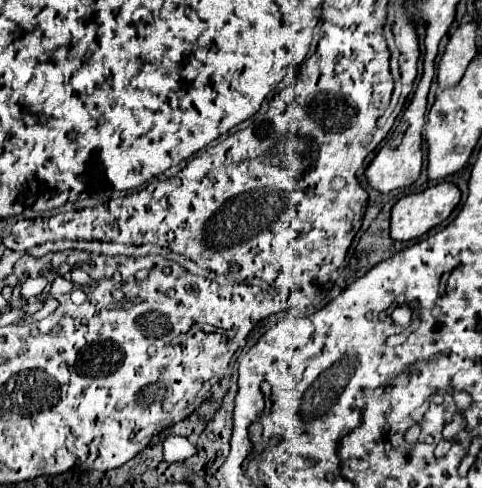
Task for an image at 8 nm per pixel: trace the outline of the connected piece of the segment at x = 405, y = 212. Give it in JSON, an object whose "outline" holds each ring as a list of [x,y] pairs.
{"outline":[[[442,181],[438,185],[432,185],[420,193],[404,195],[396,201],[392,207],[392,219],[390,219],[390,237],[396,241],[410,241],[424,233],[428,233],[432,227],[440,225],[448,215],[454,211],[454,207],[460,203],[460,189],[454,183]]]}

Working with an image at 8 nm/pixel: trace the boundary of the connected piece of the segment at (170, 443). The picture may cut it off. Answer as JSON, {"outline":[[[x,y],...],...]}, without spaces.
{"outline":[[[170,435],[164,441],[164,461],[168,463],[176,463],[176,461],[184,461],[188,457],[192,457],[196,453],[196,447],[180,435]]]}

